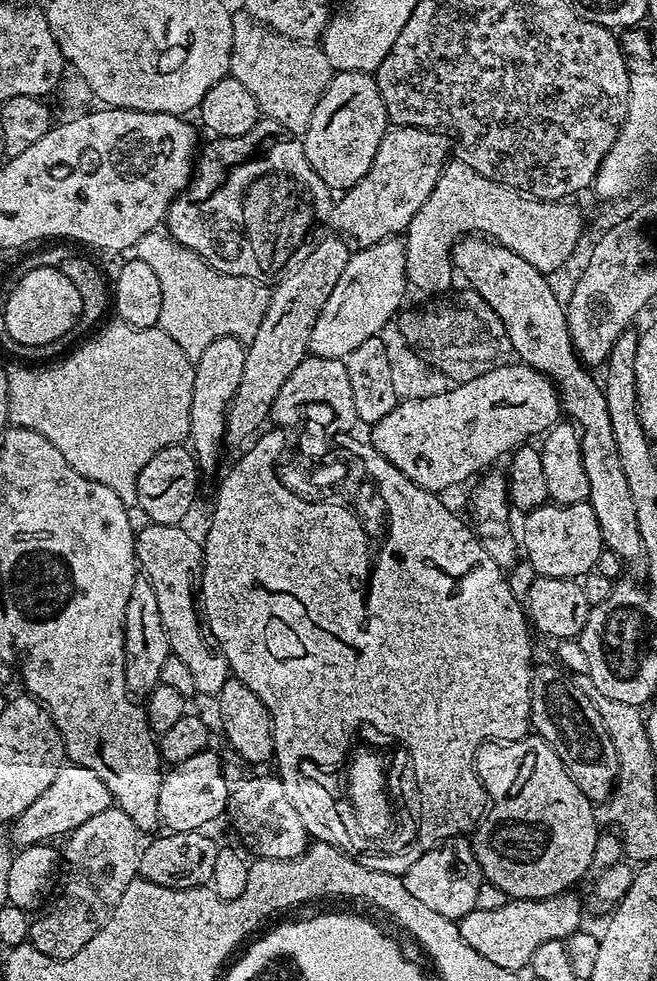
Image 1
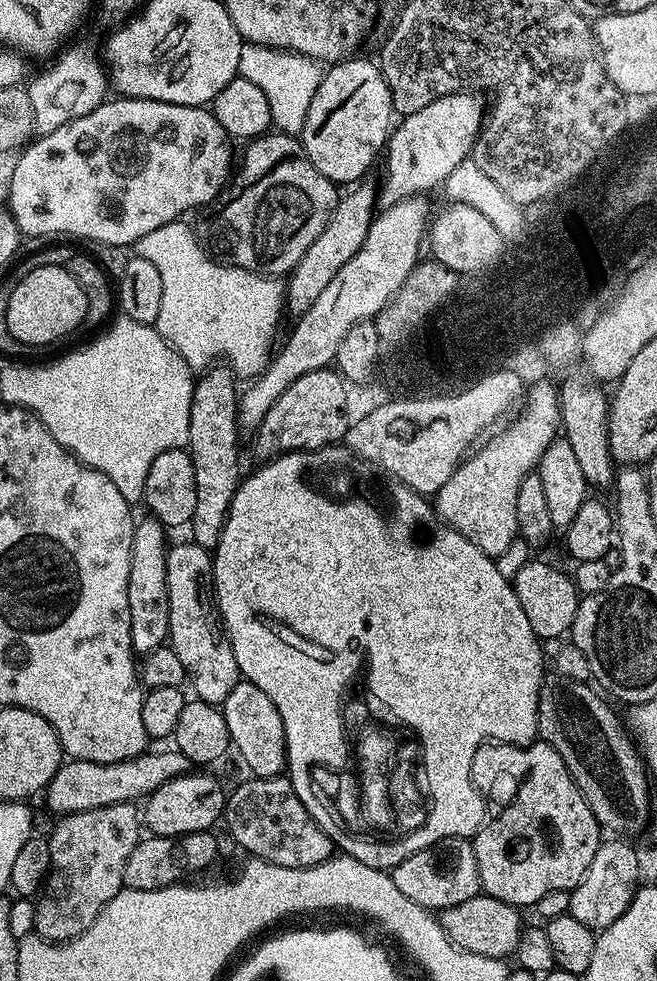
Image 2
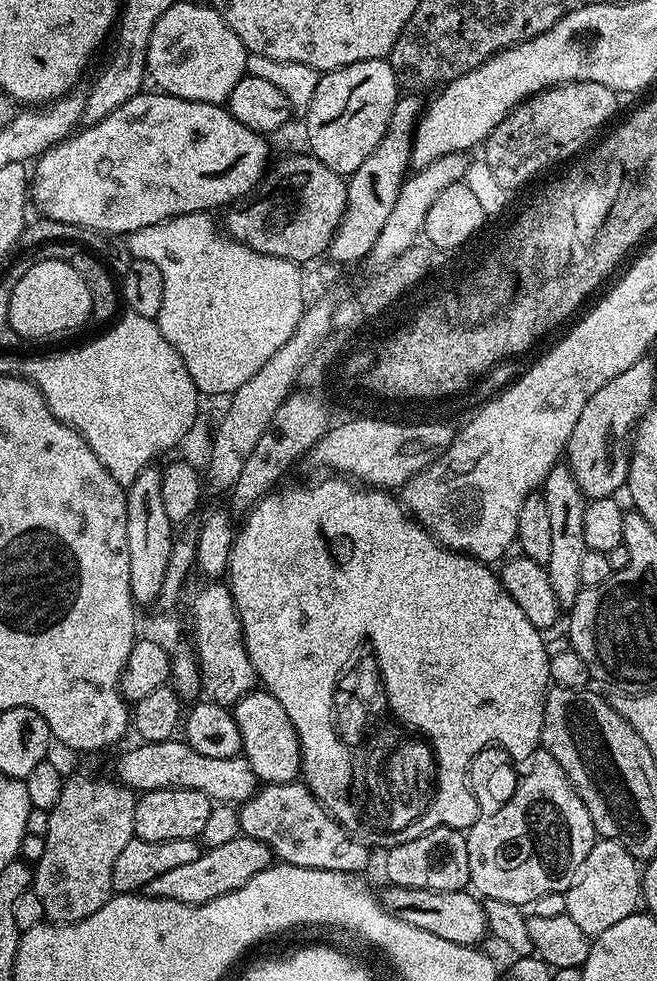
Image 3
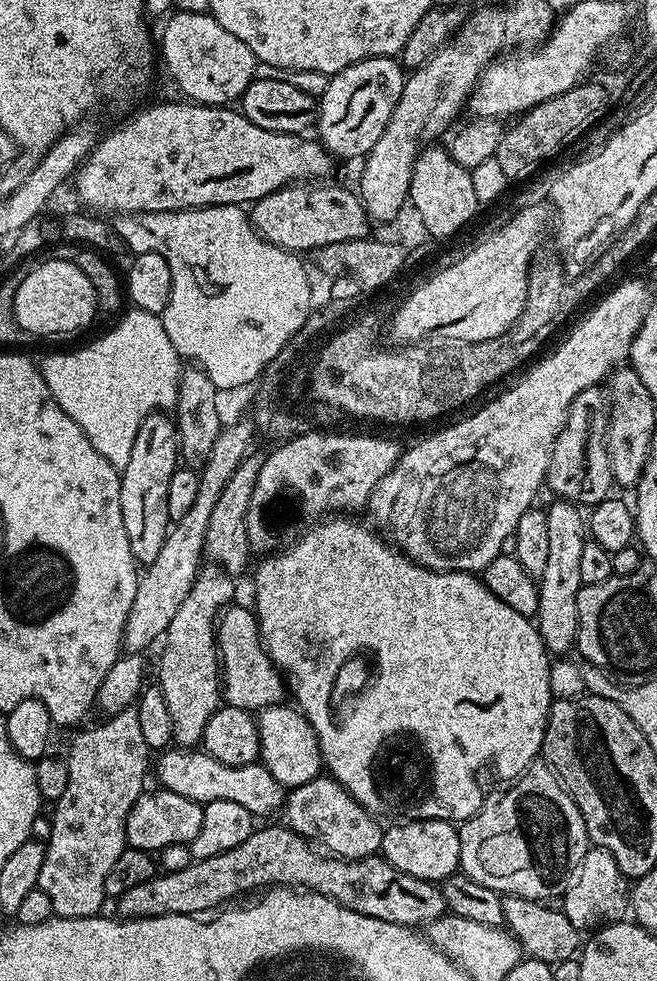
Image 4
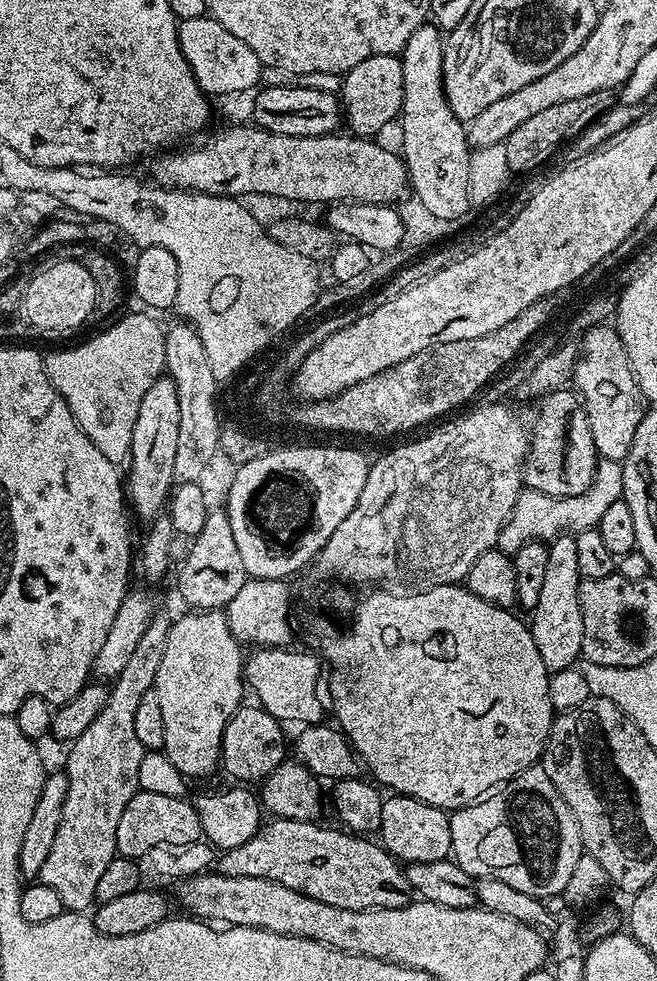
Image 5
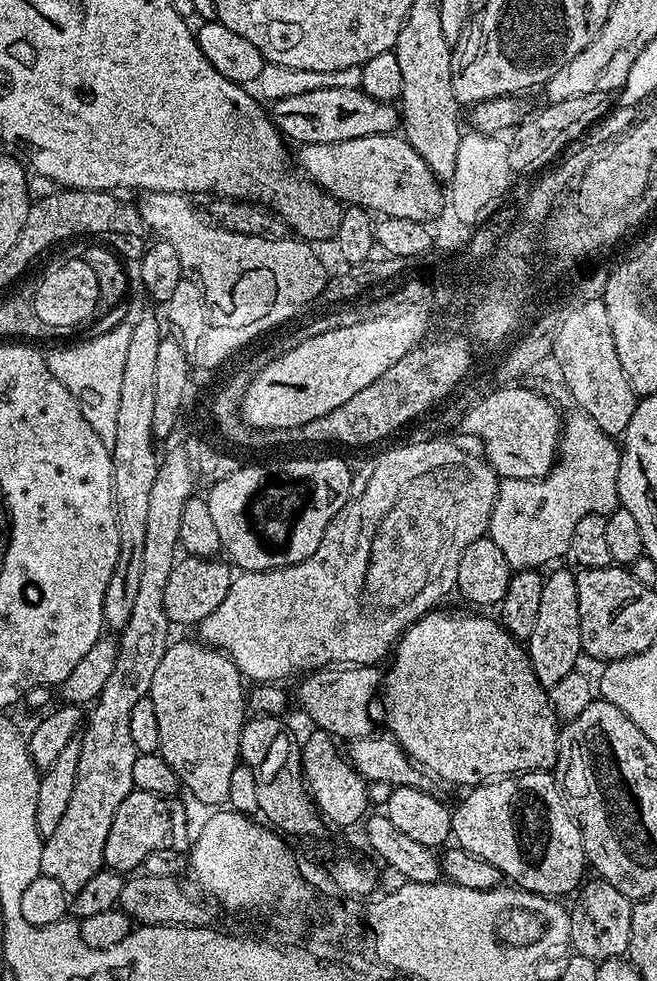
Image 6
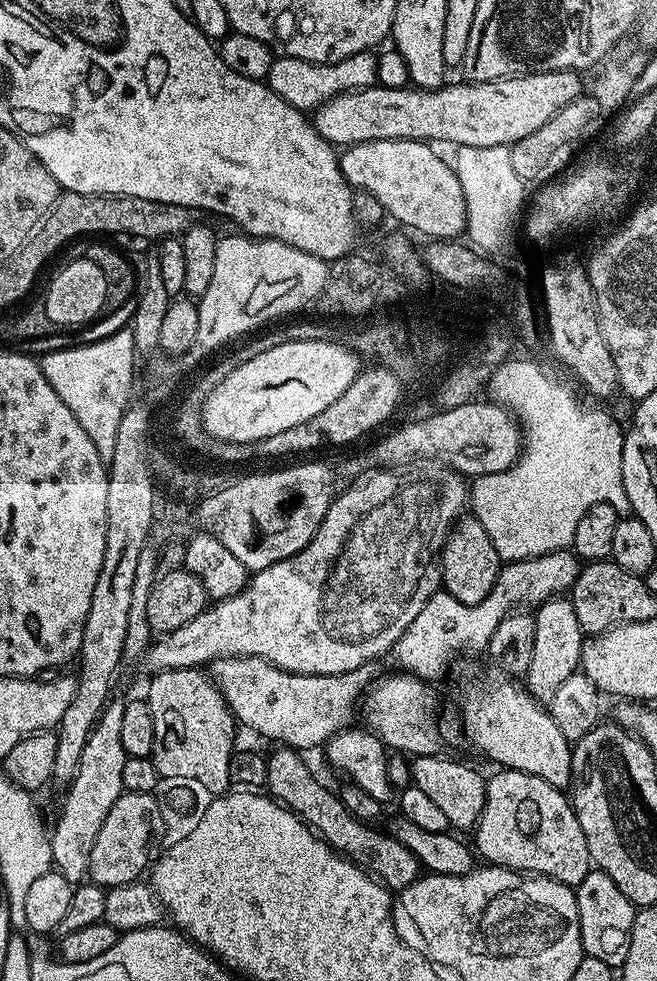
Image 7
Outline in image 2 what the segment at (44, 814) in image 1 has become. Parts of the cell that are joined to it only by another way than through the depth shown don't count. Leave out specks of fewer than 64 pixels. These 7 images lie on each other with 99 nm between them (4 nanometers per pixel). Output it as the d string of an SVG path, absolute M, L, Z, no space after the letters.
M145 751L144 755L136 757L135 760L124 760L121 764L74 759L61 763L60 769L56 771L46 789L49 810L60 816L69 816L75 812L98 810L102 806L140 802L151 796L154 790L158 790L158 786L189 771L189 762L180 752L152 751Z

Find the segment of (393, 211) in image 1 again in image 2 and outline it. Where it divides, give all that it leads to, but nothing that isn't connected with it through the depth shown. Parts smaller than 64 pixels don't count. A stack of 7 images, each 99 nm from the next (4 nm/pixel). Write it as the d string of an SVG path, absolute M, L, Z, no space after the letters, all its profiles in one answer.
M453 90L446 96L439 96L434 102L422 106L422 110L403 117L391 129L383 157L384 181L378 184L381 205L397 204L411 196L431 193L431 188L439 189L448 175L471 157L486 115L486 100L475 91L460 91L464 92Z

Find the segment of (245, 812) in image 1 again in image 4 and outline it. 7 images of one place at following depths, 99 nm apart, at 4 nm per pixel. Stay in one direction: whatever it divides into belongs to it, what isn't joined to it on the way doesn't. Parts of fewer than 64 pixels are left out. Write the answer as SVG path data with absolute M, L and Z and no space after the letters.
M321 774L302 786L291 789L282 805L285 825L311 843L318 843L327 853L345 860L360 860L375 855L381 846L381 823L357 803L332 777Z

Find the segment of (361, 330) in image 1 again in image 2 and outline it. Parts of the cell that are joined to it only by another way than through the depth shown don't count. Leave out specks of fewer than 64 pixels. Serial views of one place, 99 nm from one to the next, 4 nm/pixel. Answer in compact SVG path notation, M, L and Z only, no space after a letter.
M427 195L411 196L385 207L384 213L373 219L366 242L362 242L358 254L354 254L354 258L350 258L350 262L330 278L330 286L314 298L311 306L299 313L297 320L300 321L293 328L284 349L281 352L279 349L271 357L268 367L249 383L252 385L239 393L238 424L241 429L259 428L270 406L278 402L290 382L302 378L302 374L329 367L337 359L339 346L351 328L379 316L380 311L395 298L421 259L420 243L423 240L425 243L426 229L430 224L428 199Z

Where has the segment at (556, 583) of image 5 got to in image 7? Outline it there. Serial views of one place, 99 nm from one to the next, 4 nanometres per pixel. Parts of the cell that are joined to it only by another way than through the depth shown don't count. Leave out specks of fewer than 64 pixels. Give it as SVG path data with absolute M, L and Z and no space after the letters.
M553 598L539 605L534 612L536 633L534 634L534 655L530 657L530 670L526 687L535 700L547 702L554 698L562 682L580 668L580 655L586 633L578 626L578 614L574 614L571 599Z

